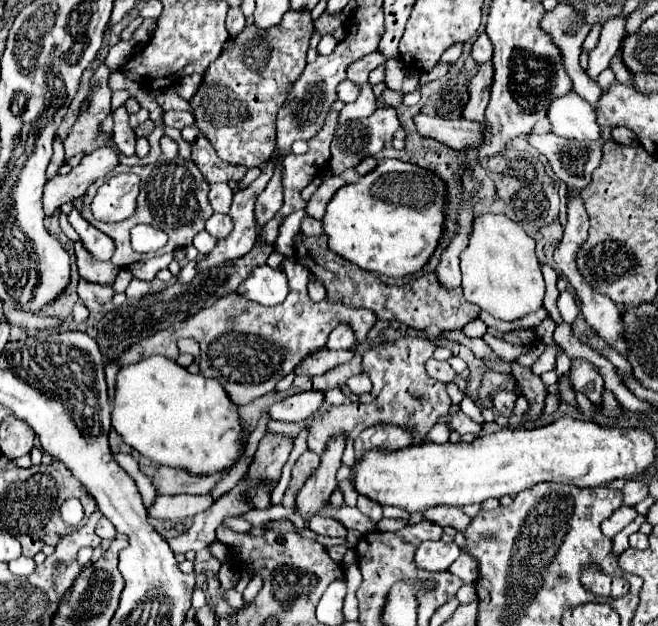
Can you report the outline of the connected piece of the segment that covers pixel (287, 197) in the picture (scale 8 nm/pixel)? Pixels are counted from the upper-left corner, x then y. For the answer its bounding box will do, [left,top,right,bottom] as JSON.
[264,101,344,245]

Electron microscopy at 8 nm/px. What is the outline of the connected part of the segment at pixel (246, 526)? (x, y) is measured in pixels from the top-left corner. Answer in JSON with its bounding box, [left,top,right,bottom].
[223,518,252,532]

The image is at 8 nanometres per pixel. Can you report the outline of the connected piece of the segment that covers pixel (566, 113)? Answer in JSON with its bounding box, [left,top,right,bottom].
[546,91,600,139]

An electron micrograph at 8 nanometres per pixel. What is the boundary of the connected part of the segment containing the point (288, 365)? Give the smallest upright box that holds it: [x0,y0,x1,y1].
[120,257,378,407]

